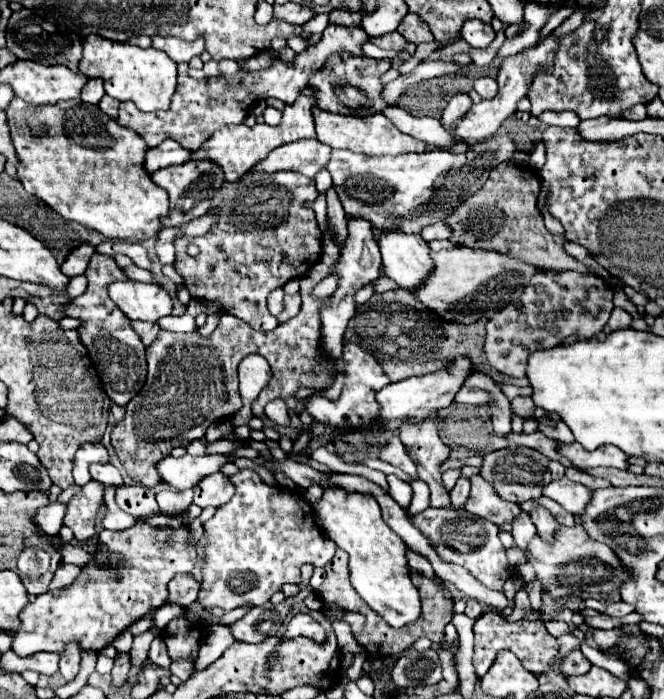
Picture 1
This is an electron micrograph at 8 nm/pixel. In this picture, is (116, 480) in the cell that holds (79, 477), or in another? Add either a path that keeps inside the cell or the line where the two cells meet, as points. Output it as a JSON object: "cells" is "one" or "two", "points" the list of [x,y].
{"cells":"two","points":[[92,480],[89,468],[93,464],[109,463]]}

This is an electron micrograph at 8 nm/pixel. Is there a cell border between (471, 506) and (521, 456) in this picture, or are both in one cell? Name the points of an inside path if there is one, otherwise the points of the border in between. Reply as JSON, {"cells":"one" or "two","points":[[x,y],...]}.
{"cells":"two","points":[[479,474],[488,483],[491,483],[494,489],[497,489],[498,495],[502,499],[519,504]]}

